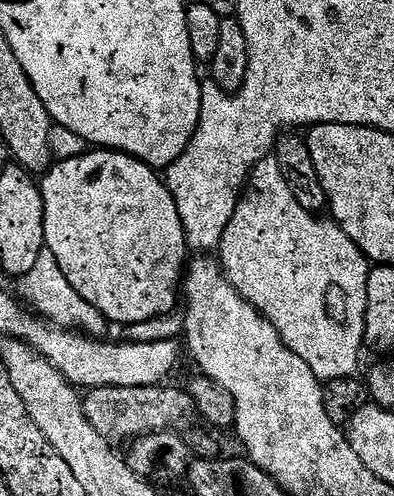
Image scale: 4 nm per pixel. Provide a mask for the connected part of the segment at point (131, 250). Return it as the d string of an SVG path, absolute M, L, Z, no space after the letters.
M85 150L80 156L75 156L69 160L62 160L53 163L47 172L43 173L39 181L40 197L44 203L44 243L47 255L56 259L56 264L60 267L63 279L86 301L90 306L94 306L113 325L141 324L147 320L152 320L156 316L165 316L173 311L178 304L178 293L182 288L182 277L186 271L186 261L190 256L188 239L184 236L182 218L178 214L178 206L170 194L167 183L158 177L157 169L143 164L141 160L136 160L133 156L127 156L125 152L113 152L111 150Z

